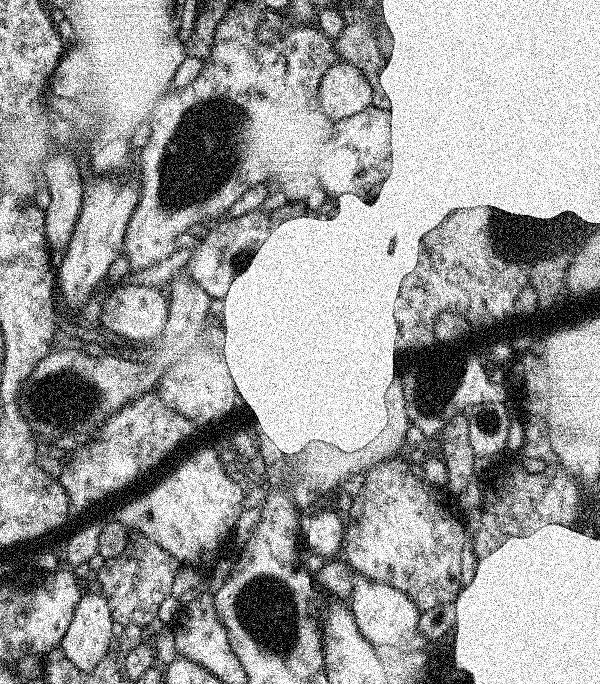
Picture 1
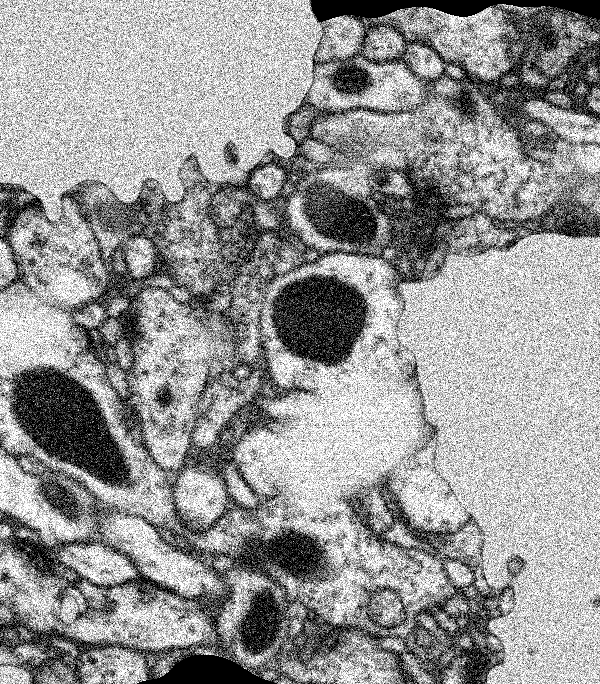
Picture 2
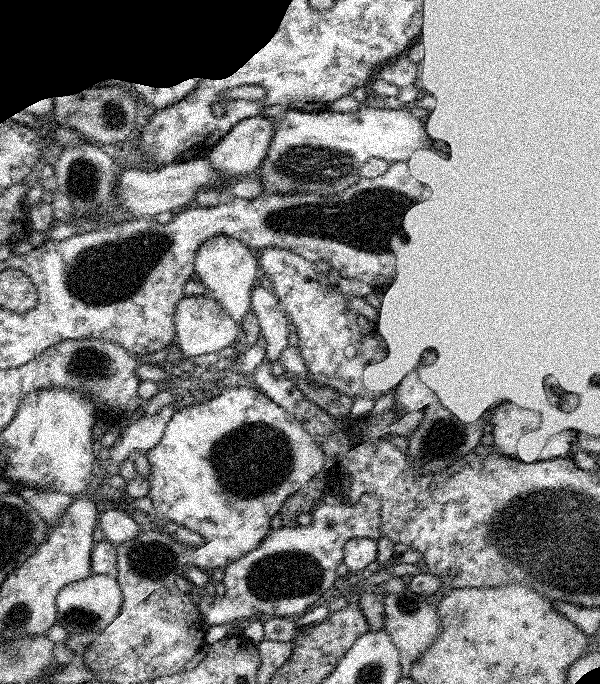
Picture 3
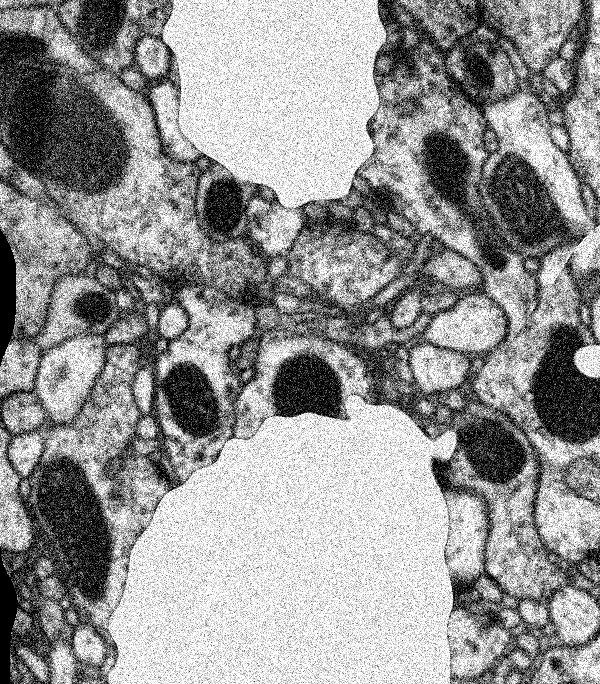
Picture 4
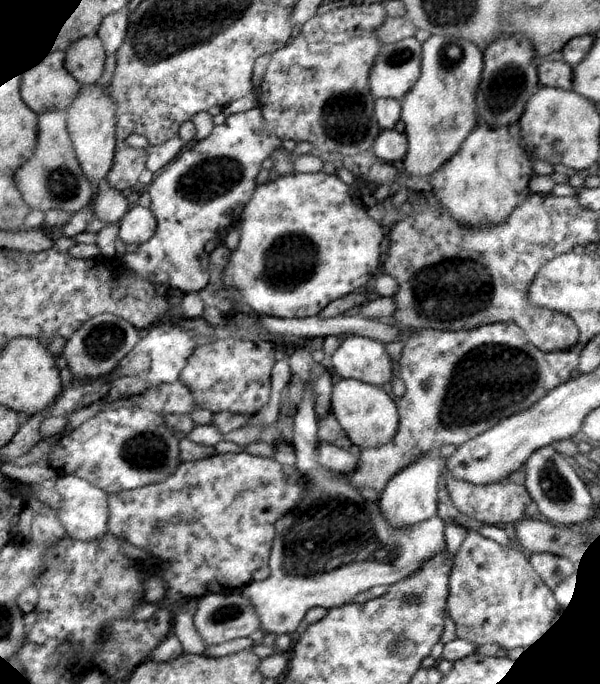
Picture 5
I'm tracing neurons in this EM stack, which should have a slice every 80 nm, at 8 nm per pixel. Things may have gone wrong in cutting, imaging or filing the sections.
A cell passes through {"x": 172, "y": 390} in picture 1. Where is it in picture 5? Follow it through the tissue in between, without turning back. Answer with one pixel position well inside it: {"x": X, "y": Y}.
{"x": 359, "y": 357}

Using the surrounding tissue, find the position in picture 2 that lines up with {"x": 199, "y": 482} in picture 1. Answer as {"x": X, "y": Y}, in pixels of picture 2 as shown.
{"x": 422, "y": 473}

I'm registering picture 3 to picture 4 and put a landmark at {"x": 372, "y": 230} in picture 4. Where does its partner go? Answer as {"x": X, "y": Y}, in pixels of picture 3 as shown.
{"x": 359, "y": 315}

